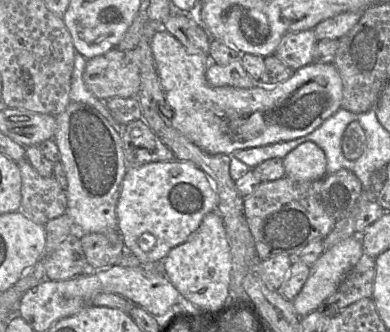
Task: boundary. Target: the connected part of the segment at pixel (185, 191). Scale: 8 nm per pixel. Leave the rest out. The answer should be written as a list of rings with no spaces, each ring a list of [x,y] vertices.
[[[157,161],[128,169],[120,186],[116,206],[117,229],[127,250],[143,262],[159,262],[175,246],[188,240],[204,216],[217,211],[217,194],[208,176],[189,161]]]

